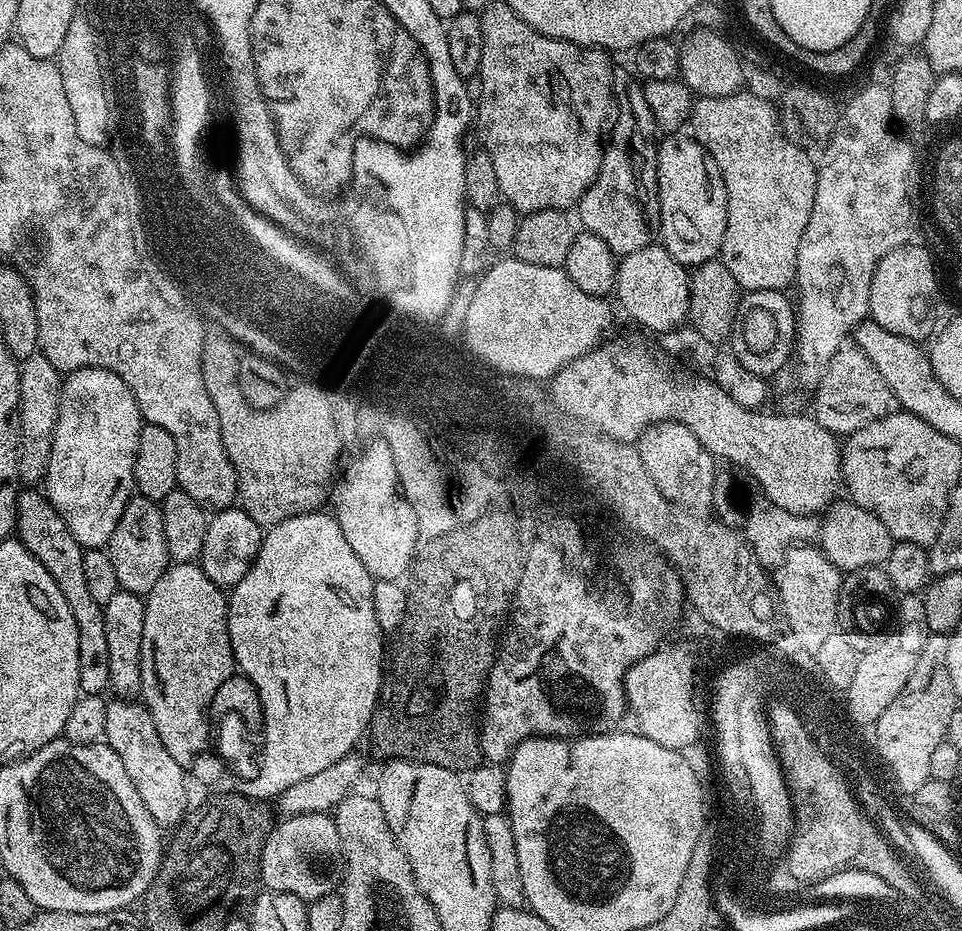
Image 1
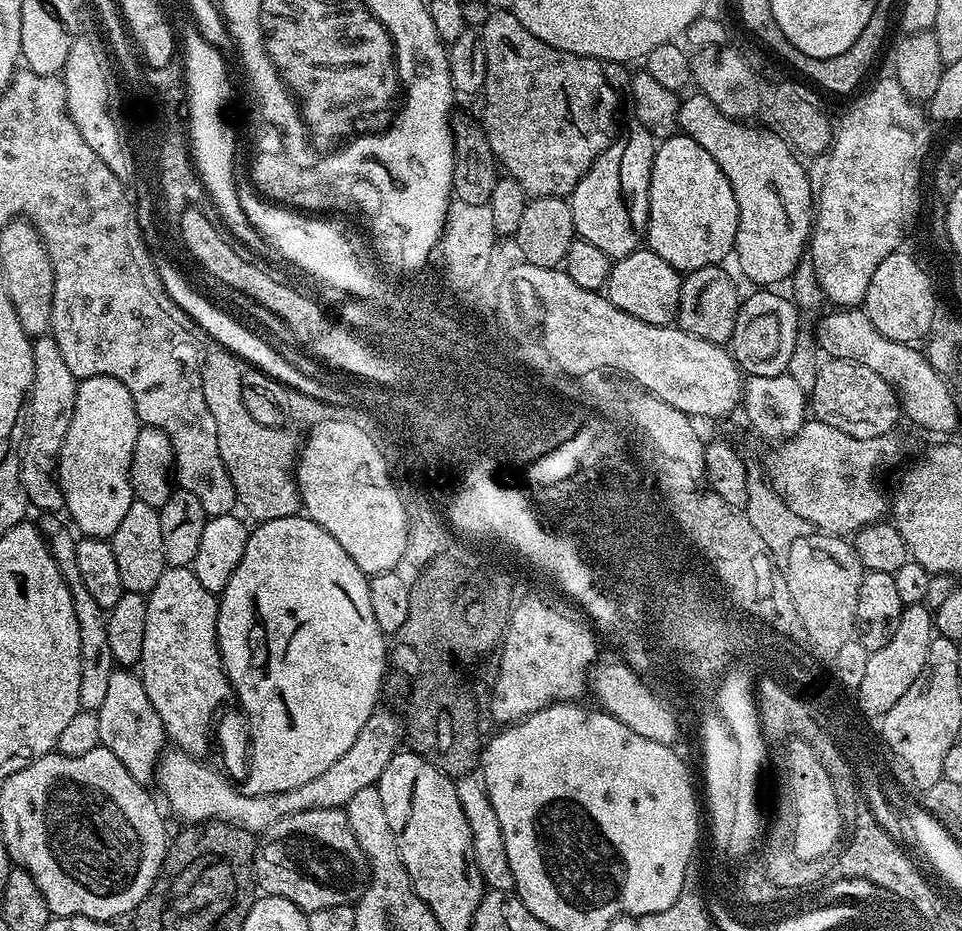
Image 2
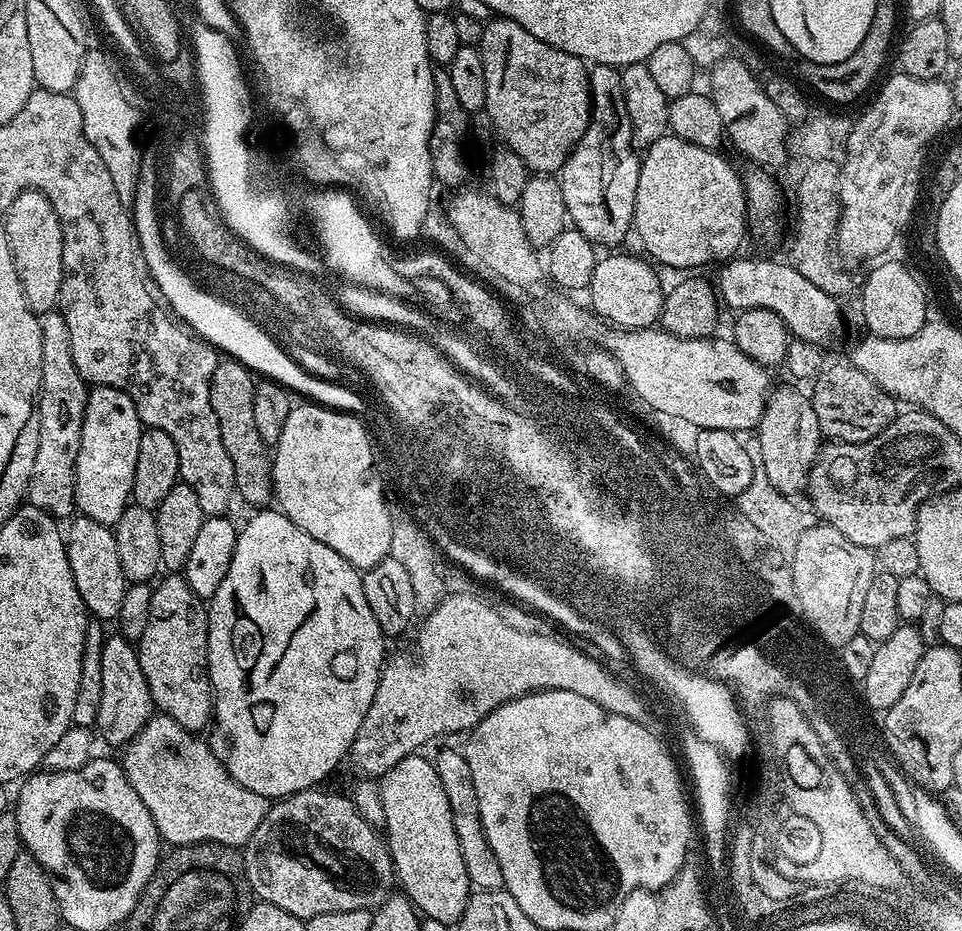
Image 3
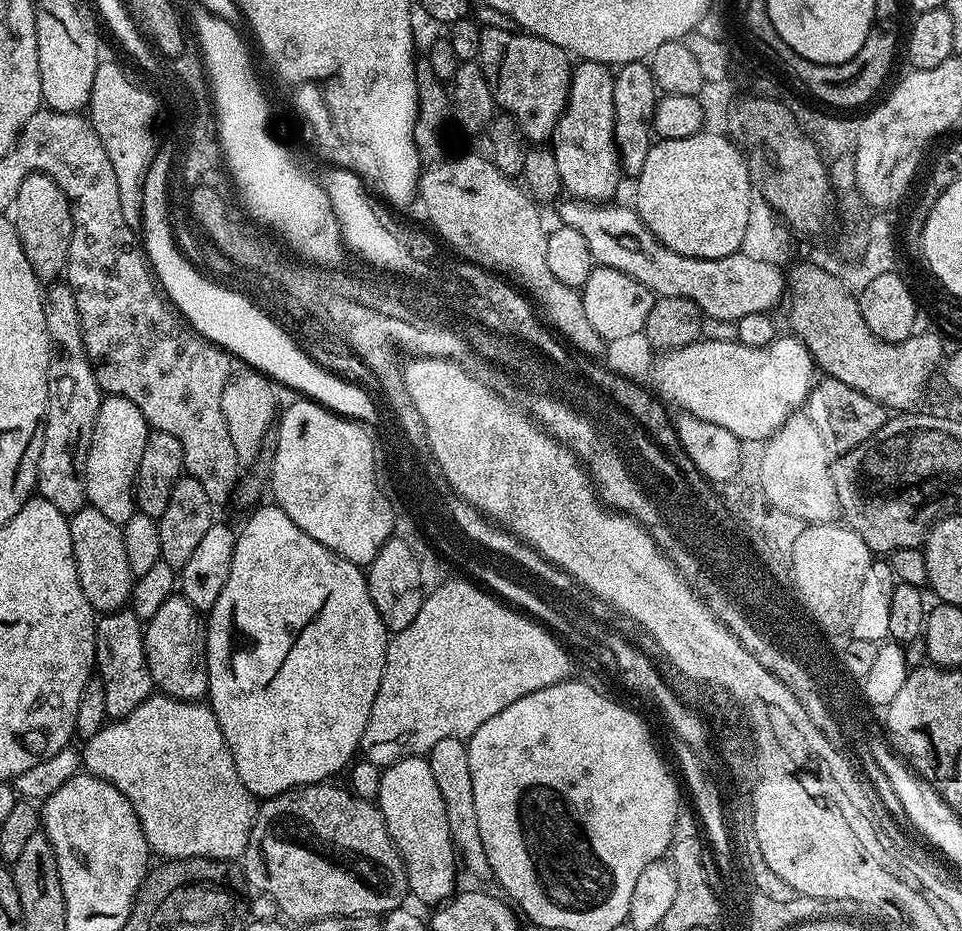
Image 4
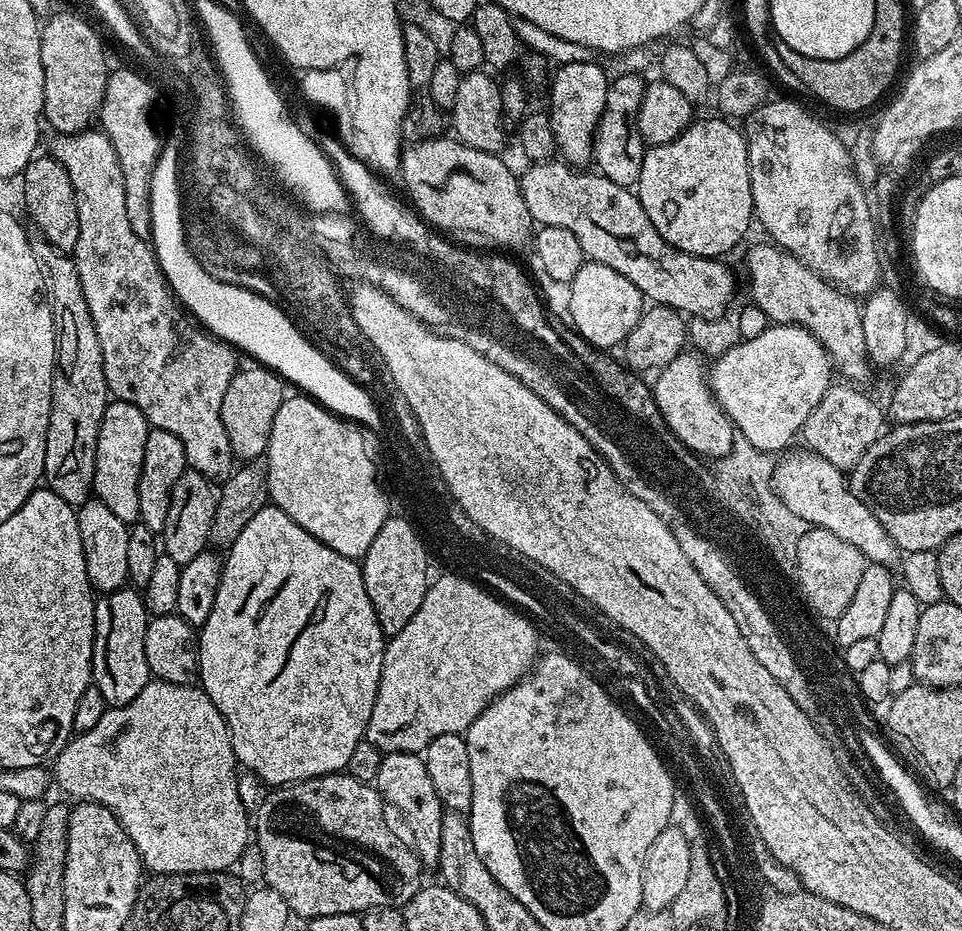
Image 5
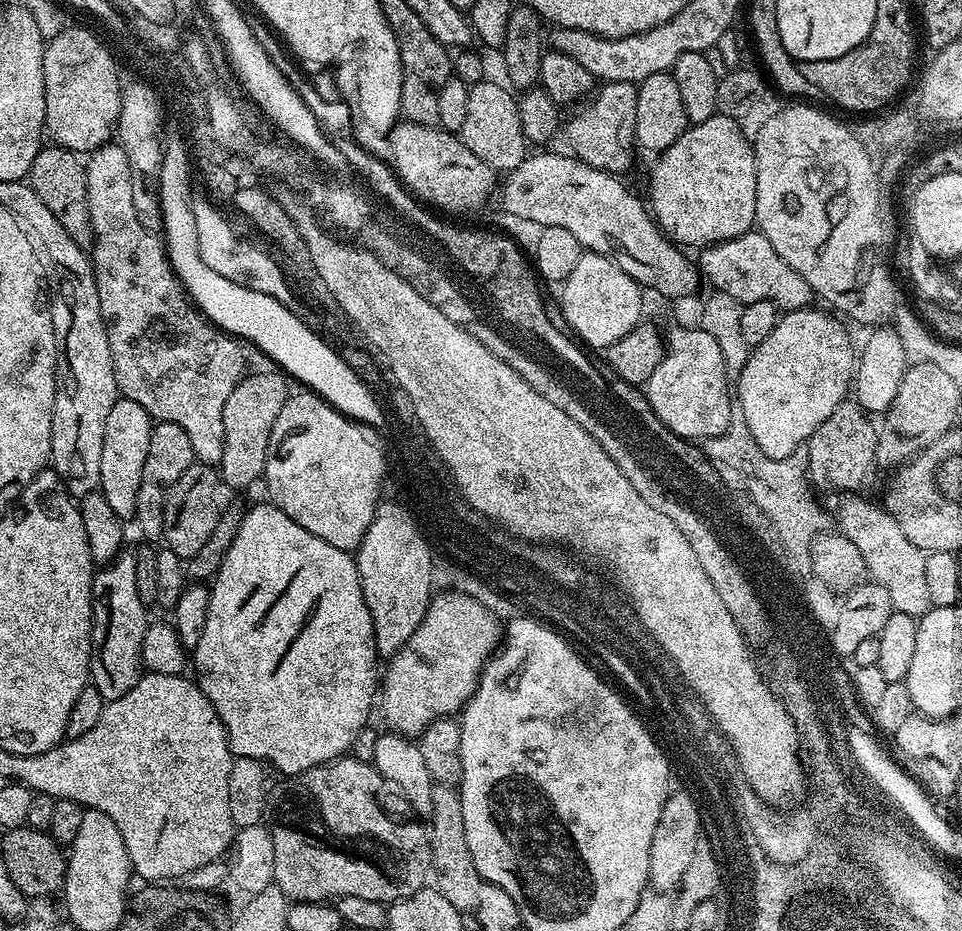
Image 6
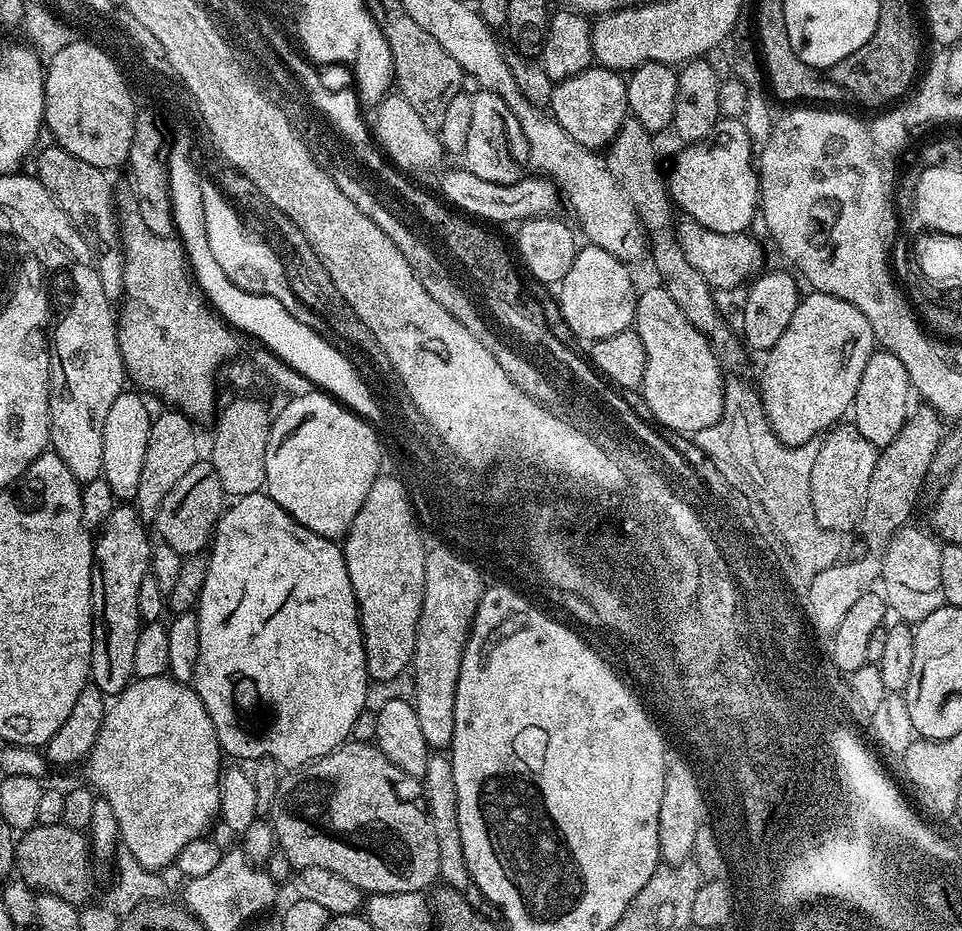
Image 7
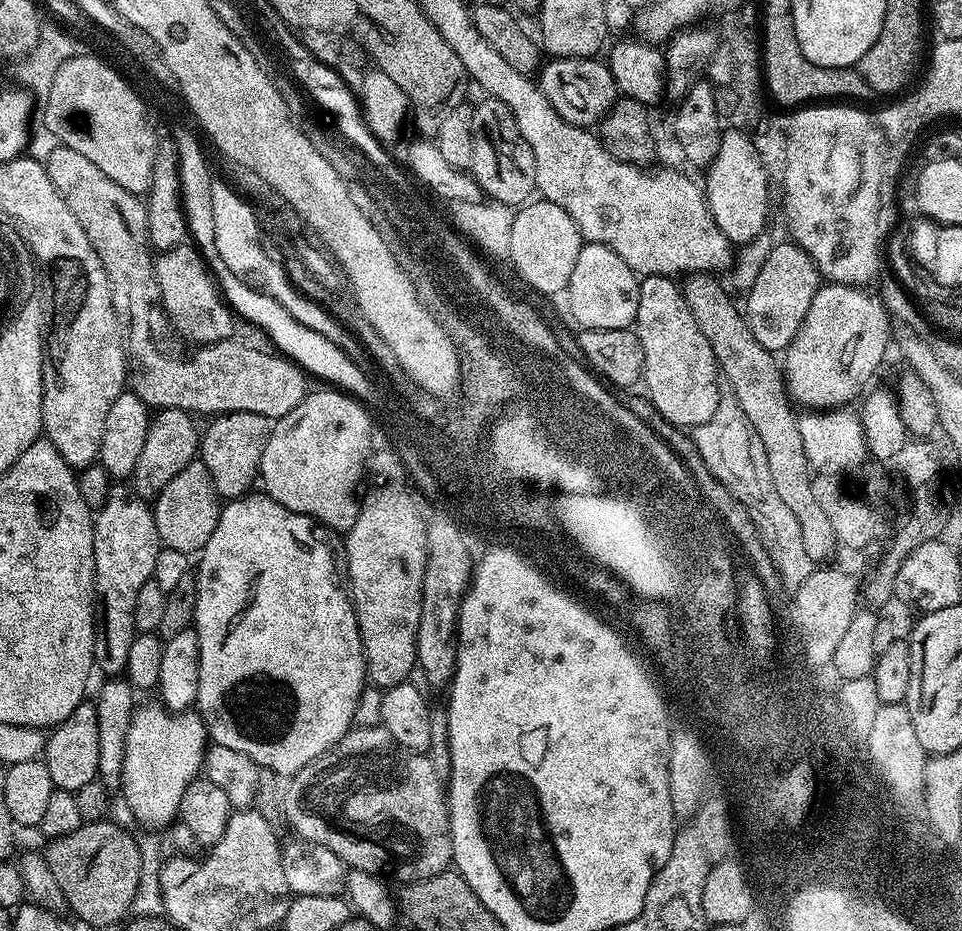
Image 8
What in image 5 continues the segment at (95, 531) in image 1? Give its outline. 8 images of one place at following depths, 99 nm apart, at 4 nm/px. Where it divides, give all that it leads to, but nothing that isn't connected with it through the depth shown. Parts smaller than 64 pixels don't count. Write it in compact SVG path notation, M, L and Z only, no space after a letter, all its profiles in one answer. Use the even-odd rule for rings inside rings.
M113 399L106 406L102 414L102 426L98 430L98 446L96 447L96 461L94 462L94 478L92 492L95 499L101 500L111 512L122 518L122 522L129 526L140 519L138 510L138 482L142 474L142 454L146 454L146 438L150 425L142 410L138 406L130 406L130 402Z

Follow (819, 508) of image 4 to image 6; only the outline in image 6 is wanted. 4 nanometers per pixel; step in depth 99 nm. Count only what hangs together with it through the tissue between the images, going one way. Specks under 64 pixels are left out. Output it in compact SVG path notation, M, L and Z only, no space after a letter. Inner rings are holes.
M844 494L837 499L840 501L836 504L836 514L834 512L836 524L842 526L844 536L858 546L864 571L875 583L886 586L893 609L917 618L925 616L933 607L930 590L926 590L926 553L902 534L902 526L898 526L883 507L876 505L875 508L856 495L860 494Z

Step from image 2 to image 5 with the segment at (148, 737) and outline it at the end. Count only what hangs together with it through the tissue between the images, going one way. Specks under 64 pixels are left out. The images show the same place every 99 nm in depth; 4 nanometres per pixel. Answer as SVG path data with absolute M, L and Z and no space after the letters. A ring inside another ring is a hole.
M125 586L105 592L96 601L92 684L102 690L102 698L109 706L134 702L134 698L138 698L138 694L142 694L148 685L150 673L146 662L146 626L149 619L144 597L135 587Z

